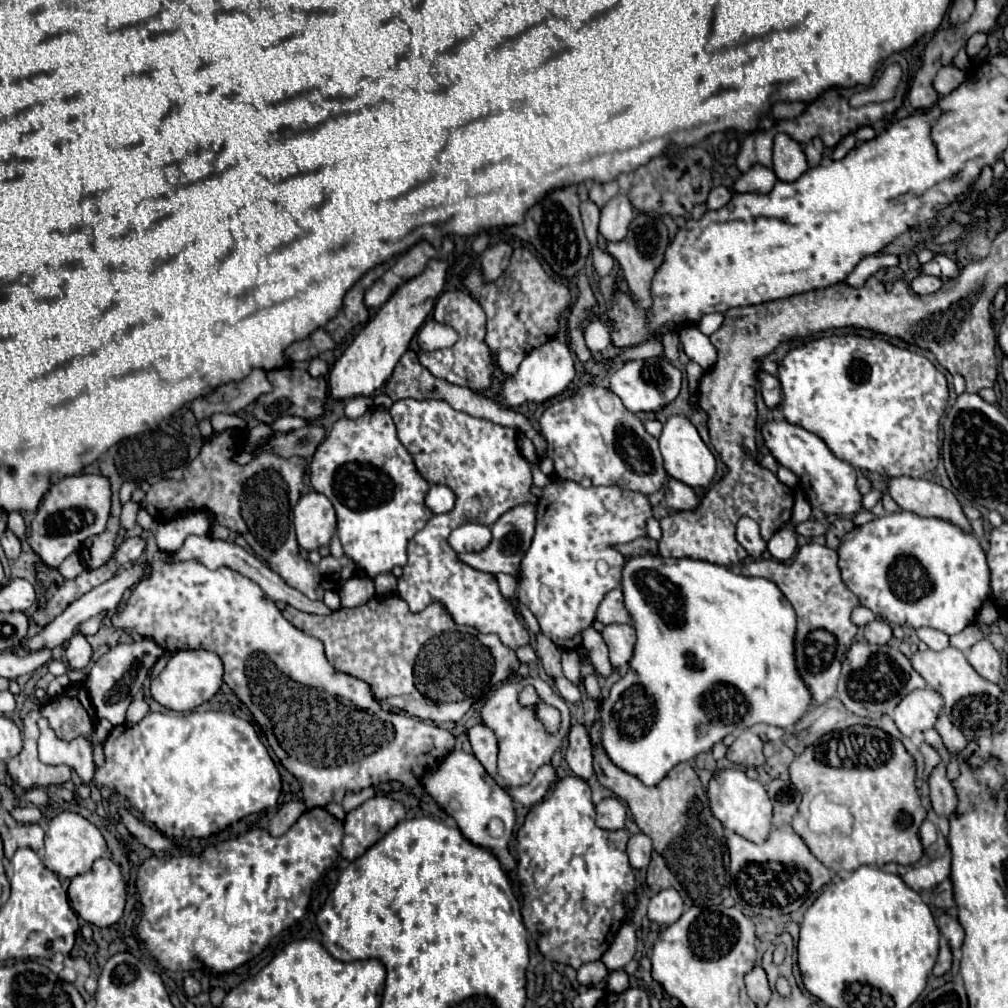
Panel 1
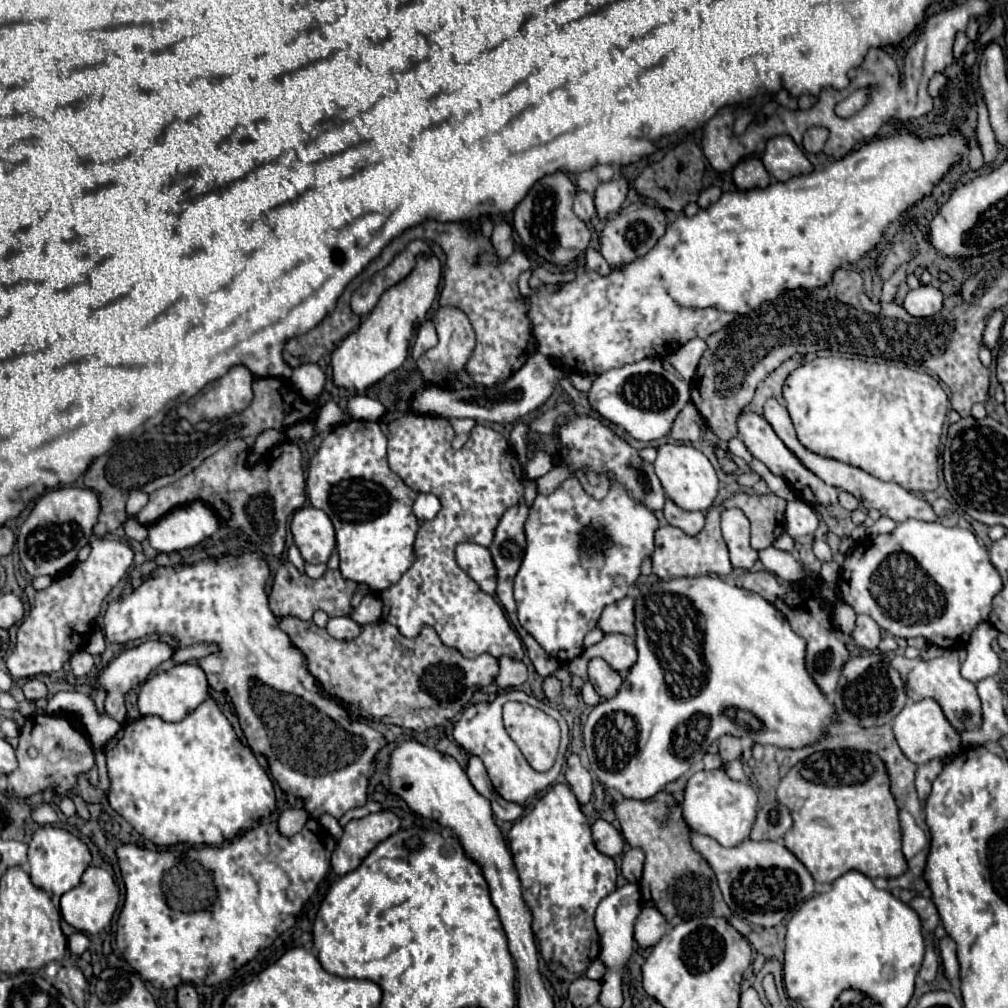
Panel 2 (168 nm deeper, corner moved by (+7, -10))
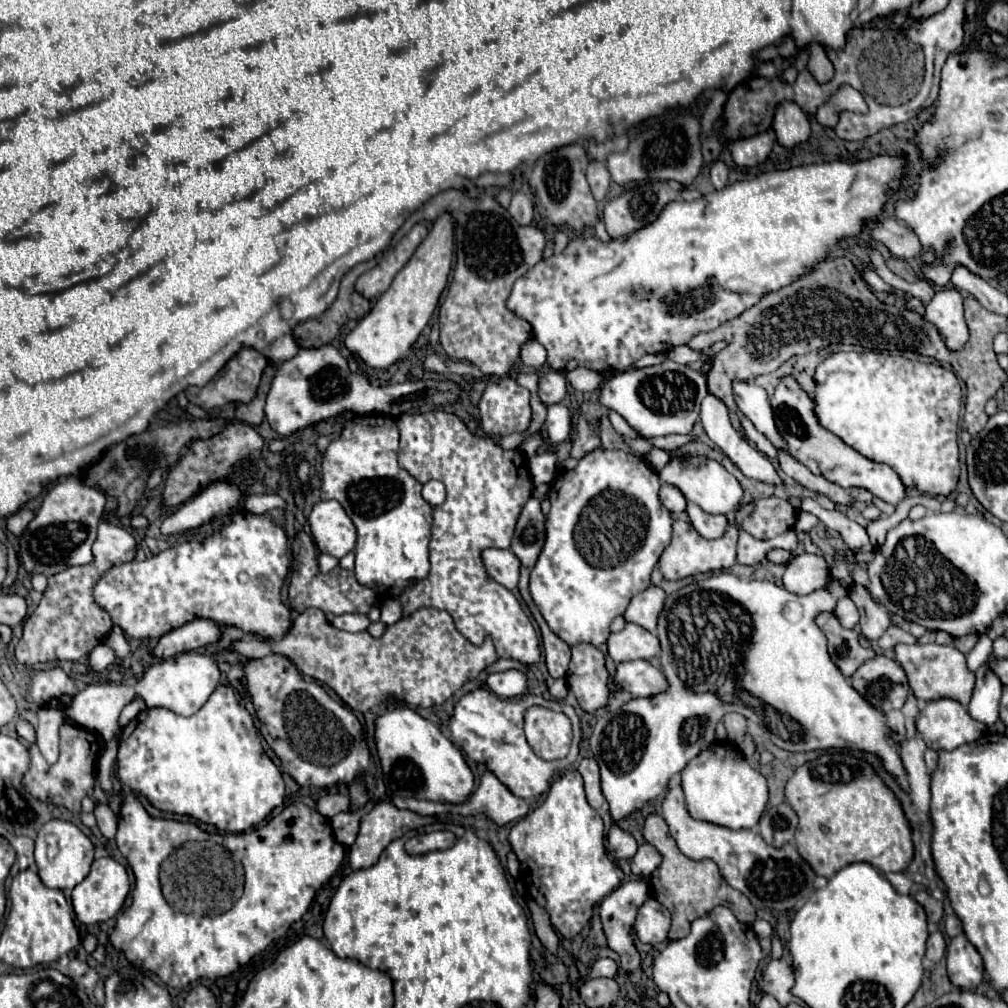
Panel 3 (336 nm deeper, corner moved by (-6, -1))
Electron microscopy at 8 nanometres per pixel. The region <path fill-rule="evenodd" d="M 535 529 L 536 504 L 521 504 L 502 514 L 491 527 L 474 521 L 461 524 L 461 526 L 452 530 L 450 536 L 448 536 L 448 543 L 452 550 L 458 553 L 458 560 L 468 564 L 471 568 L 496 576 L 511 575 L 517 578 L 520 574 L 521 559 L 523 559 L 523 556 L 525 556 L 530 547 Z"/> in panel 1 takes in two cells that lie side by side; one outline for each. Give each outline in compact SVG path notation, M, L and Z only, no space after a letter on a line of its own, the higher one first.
M528 503L515 506L496 520L490 527L492 531L491 542L476 552L458 553L458 560L468 564L475 570L486 572L496 576L511 575L518 577L520 574L520 562L527 553L536 529L536 504Z
M467 522L452 530L448 543L455 553L483 550L491 542L490 527L478 522Z

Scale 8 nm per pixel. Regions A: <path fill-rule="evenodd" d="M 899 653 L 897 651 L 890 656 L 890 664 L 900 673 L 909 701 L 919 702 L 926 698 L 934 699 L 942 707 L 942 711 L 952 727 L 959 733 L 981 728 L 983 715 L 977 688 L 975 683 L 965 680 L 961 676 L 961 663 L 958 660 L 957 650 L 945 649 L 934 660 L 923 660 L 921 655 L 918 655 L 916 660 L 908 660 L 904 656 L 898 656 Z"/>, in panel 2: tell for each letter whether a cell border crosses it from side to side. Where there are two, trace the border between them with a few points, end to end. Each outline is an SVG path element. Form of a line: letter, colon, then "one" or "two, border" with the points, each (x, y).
A: one

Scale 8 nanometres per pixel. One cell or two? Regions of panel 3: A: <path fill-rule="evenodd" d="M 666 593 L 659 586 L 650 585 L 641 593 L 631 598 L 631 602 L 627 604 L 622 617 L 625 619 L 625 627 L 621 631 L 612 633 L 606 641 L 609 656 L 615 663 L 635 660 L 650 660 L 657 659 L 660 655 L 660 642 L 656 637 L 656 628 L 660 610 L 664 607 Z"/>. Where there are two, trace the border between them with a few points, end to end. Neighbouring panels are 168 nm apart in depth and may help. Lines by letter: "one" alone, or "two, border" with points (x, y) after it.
A: two, border (626, 623), (639, 624), (655, 634)

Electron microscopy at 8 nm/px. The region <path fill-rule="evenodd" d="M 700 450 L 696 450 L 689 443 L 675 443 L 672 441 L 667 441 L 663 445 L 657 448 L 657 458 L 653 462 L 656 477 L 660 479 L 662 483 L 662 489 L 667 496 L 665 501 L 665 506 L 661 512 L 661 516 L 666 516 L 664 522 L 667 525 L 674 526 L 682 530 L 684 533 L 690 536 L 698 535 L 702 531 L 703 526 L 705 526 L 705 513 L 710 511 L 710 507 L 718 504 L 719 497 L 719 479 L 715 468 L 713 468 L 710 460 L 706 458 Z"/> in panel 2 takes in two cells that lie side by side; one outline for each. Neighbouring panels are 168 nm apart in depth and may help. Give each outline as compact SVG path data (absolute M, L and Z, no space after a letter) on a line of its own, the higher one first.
M667 441L657 448L657 458L653 462L656 477L660 479L667 498L686 512L708 513L710 507L718 504L719 479L706 457L689 443Z
M667 498L661 516L666 516L664 522L667 525L674 526L690 536L698 535L705 526L705 513L686 512L676 506L674 501Z

